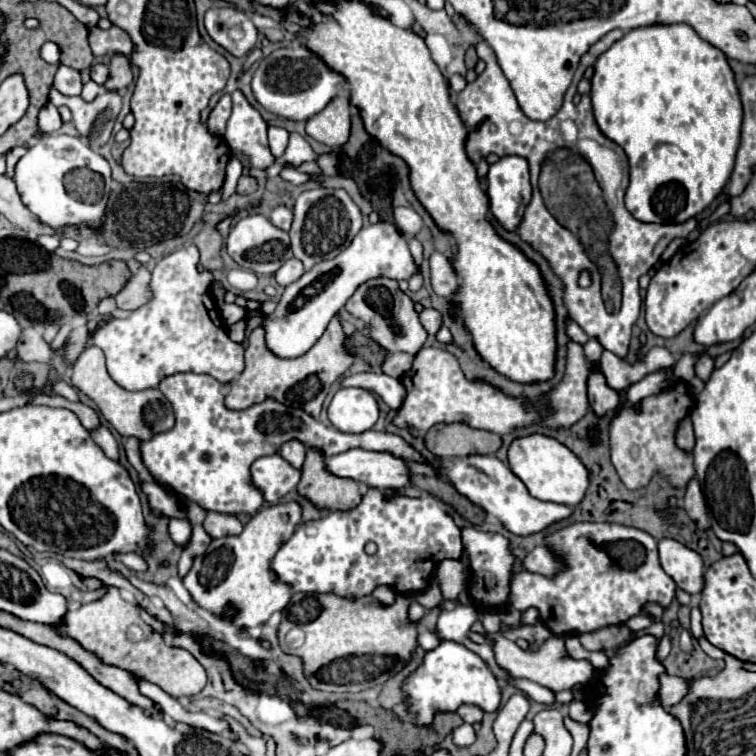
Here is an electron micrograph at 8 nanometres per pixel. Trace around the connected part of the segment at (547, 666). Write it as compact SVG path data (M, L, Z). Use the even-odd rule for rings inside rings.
M475 621L473 631L481 633L483 637L487 637L491 641L497 665L501 669L505 669L511 679L529 679L551 689L555 693L557 691L565 691L565 689L573 689L575 685L585 685L593 677L595 669L593 669L593 665L589 661L577 661L577 659L571 659L571 657L559 657L559 653L563 653L563 649L565 649L563 637L553 635L553 637L549 637L543 643L543 649L539 649L537 653L531 653L531 651L521 649L515 641L503 637L501 633L489 633L489 631L485 631L485 627L479 621Z

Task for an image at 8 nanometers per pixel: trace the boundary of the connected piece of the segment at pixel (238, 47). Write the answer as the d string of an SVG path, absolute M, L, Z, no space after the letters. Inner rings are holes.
M211 7L205 13L209 37L235 57L246 56L257 44L258 30L237 7Z

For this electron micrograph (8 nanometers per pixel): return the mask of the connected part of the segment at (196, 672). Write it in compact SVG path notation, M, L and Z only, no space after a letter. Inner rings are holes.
M111 587L103 599L67 613L65 623L59 627L59 631L79 641L87 651L93 651L103 663L137 673L143 679L157 683L171 697L193 697L207 683L203 665L189 651L165 645L161 633L141 619L137 605L125 601L115 587ZM131 625L139 625L143 629L143 639L137 643L131 643L131 639L127 637L127 629Z

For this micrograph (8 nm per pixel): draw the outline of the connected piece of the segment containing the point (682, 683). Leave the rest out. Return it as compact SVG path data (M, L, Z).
M663 673L663 677L659 677L659 681L661 681L659 699L667 707L673 707L673 705L681 703L683 697L689 693L691 683L693 683L693 679L685 679L685 677L677 677L677 675L667 675L667 673Z

